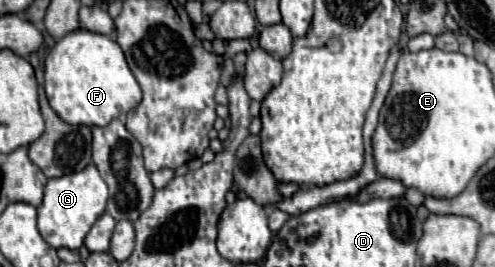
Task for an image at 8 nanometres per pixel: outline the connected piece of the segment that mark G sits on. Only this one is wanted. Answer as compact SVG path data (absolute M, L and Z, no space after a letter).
M89 164L81 172L67 174L61 178L51 178L45 184L43 204L37 208L37 228L43 240L53 248L71 248L77 250L83 246L83 240L95 220L105 212L107 206L107 184L99 176L99 170Z

